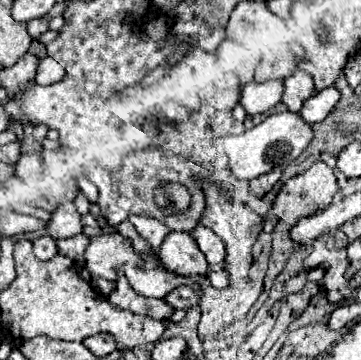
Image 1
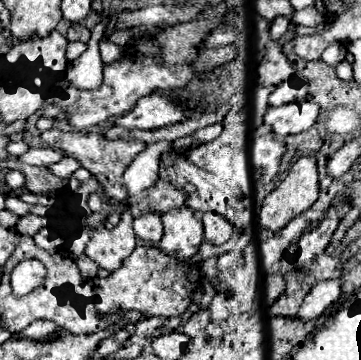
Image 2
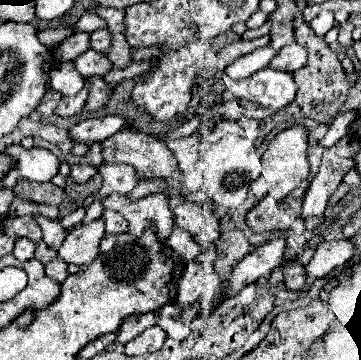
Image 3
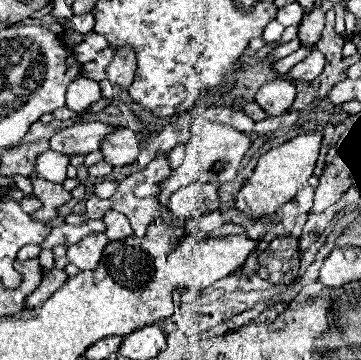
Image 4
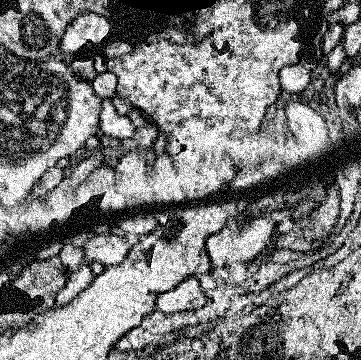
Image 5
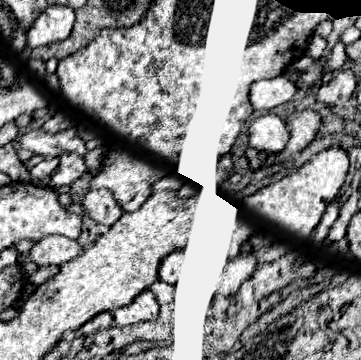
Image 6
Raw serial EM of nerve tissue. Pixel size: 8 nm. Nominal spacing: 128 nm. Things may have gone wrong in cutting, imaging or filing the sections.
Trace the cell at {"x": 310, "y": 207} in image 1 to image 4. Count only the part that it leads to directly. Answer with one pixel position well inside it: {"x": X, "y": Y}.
{"x": 287, "y": 170}

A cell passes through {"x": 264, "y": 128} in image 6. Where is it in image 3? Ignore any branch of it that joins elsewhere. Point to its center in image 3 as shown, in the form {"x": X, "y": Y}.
{"x": 275, "y": 90}

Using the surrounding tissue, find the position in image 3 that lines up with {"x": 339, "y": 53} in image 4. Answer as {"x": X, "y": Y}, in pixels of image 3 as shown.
{"x": 326, "y": 37}

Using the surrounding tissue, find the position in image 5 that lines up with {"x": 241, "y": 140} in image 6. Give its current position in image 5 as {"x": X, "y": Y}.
{"x": 269, "y": 117}

